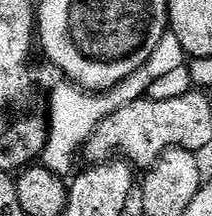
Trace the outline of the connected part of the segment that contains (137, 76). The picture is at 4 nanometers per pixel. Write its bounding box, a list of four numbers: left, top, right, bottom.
[39,31,193,176]

